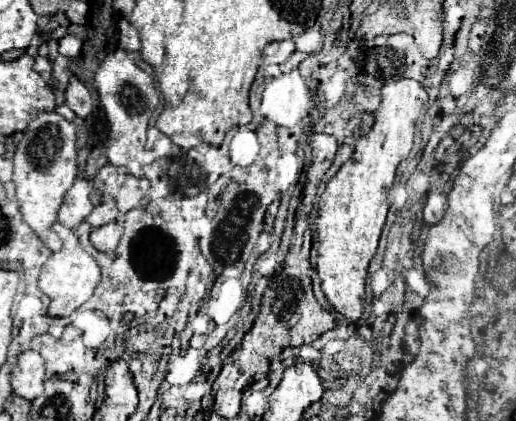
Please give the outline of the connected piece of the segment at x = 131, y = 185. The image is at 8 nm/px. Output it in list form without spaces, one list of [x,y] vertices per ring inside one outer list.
[[[128,174],[120,192],[116,194],[120,214],[126,214],[128,210],[132,210],[146,196],[148,188],[150,188],[150,182],[146,178],[136,178],[136,176]]]

